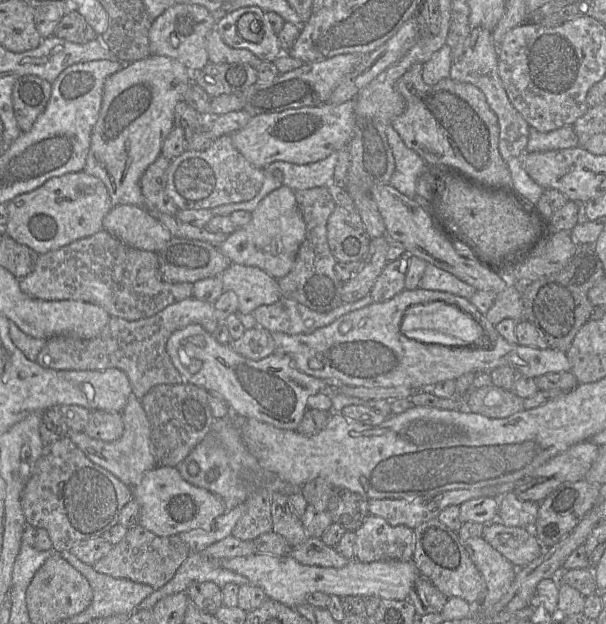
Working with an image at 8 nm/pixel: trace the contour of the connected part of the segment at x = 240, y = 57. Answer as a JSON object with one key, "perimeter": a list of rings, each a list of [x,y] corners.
{"perimeter":[[[216,29],[208,34],[206,48],[212,64],[241,63],[257,68],[263,62],[249,50],[235,49],[225,44]]]}

